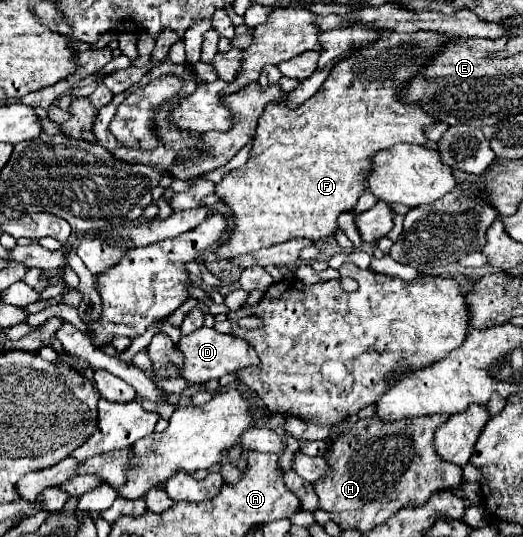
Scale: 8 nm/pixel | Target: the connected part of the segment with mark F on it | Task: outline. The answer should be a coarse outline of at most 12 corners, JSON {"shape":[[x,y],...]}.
{"shape":[[383,32],[215,184],[231,258],[321,240],[371,156],[437,122],[399,102],[447,36]]}

